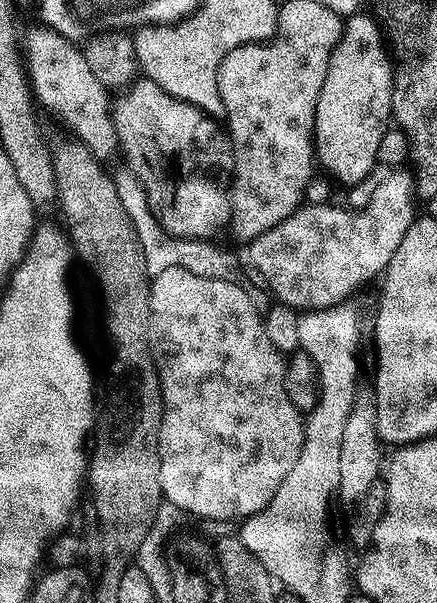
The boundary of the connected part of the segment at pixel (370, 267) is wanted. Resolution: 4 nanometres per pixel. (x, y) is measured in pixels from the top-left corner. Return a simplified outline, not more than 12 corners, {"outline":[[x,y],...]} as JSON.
{"outline":[[412,175],[303,204],[250,241],[280,303],[346,303],[415,219]]}

